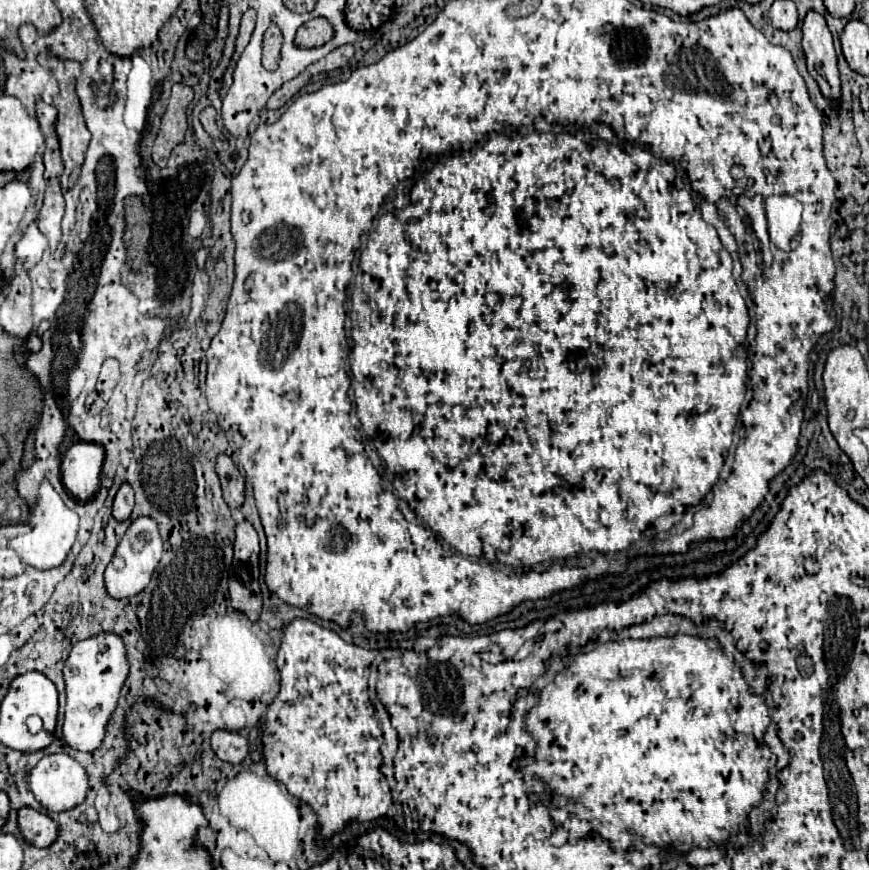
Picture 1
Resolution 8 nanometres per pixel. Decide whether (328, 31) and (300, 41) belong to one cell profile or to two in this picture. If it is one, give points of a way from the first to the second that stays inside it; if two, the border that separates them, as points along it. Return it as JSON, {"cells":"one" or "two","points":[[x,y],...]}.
{"cells":"one","points":[[314,37]]}

